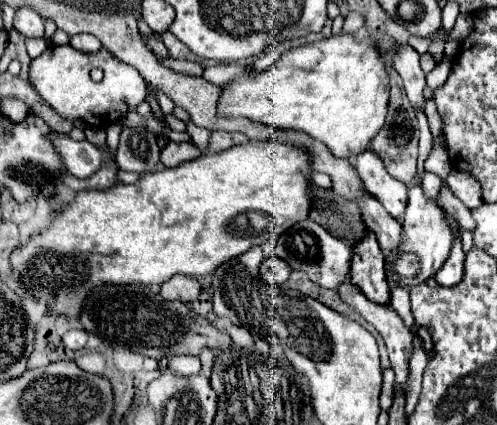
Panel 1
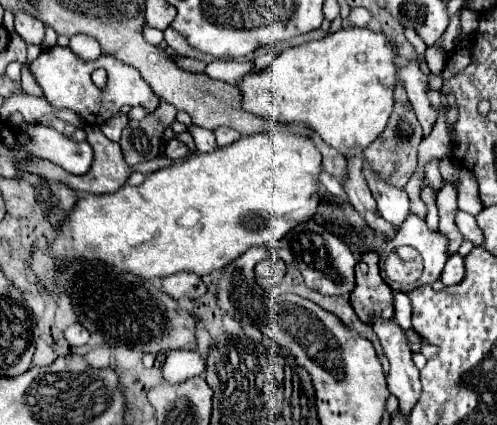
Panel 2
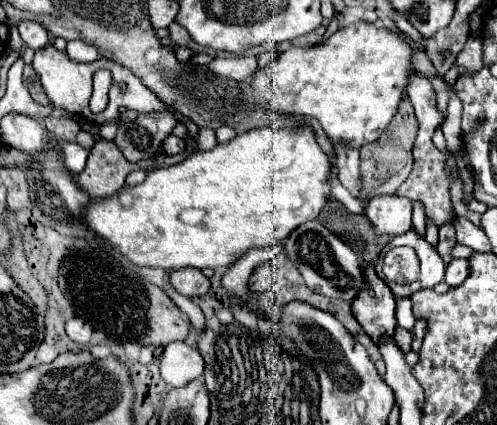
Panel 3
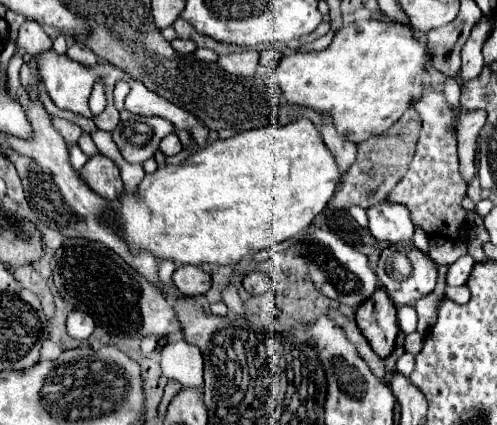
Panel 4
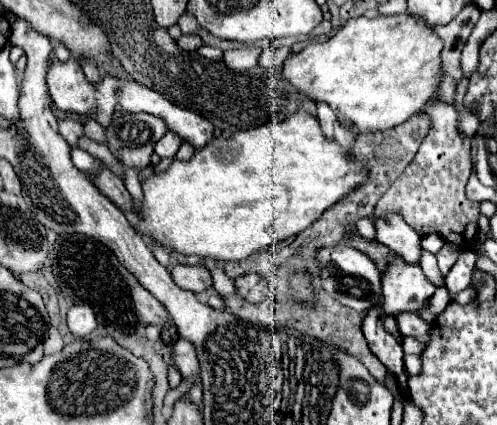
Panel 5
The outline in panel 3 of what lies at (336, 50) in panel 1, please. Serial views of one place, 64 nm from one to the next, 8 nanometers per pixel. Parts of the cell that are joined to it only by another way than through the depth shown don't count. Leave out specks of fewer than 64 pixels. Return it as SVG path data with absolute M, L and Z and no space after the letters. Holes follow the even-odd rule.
M354 22L346 28L340 28L324 44L310 48L290 48L282 52L268 68L258 70L252 78L252 86L258 92L260 106L272 106L284 114L302 114L316 118L330 142L364 146L374 142L390 124L398 106L406 94L406 86L412 74L412 54L414 48L398 32L388 28L378 28L370 22Z

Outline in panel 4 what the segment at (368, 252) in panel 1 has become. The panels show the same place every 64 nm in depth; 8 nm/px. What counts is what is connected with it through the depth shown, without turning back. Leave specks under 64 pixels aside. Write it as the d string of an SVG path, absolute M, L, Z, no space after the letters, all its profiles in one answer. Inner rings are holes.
M376 290L372 300L366 300L366 304L358 308L356 322L362 336L380 358L388 358L394 352L400 328L396 322L396 308L388 304L388 294L384 290Z

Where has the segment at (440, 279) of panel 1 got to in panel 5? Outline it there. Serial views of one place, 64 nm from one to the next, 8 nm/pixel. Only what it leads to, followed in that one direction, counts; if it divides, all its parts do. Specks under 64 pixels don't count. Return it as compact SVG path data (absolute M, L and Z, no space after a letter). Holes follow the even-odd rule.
M462 252L452 266L450 274L444 278L446 288L450 292L450 302L456 300L456 296L472 286L472 274L474 274L474 264L476 264L476 254L474 252Z

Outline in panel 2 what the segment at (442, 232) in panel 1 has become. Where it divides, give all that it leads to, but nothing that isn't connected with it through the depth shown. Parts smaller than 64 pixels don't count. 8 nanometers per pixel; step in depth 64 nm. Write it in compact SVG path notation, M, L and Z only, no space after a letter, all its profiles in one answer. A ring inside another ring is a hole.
M410 214L404 228L400 228L400 232L396 232L396 236L386 242L386 245L380 253L380 266L384 265L384 260L390 252L397 250L398 246L412 246L422 254L424 260L424 272L420 276L420 280L416 284L410 286L398 286L396 282L388 282L392 290L396 292L412 292L414 288L422 286L422 284L432 284L440 278L444 264L448 260L446 256L446 238L440 232L430 232L426 222L420 220L418 216Z

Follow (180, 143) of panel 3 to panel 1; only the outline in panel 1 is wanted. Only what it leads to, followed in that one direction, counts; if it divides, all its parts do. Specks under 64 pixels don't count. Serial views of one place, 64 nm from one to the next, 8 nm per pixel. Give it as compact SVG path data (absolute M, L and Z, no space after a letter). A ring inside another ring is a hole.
M170 142L164 150L162 150L162 164L166 168L174 168L186 160L192 160L192 158L198 158L202 154L200 148L196 148L194 144L178 144L178 142Z

